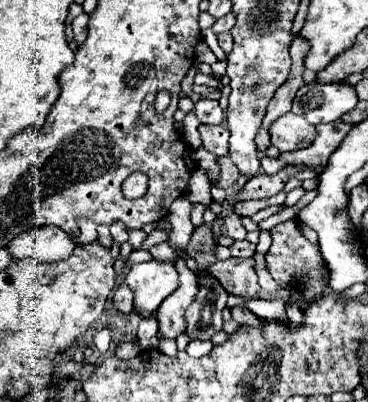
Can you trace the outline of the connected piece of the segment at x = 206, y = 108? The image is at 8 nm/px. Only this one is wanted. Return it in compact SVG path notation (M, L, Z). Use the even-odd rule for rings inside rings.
M197 100L195 102L195 114L201 120L201 124L221 124L223 122L223 110L217 100Z

